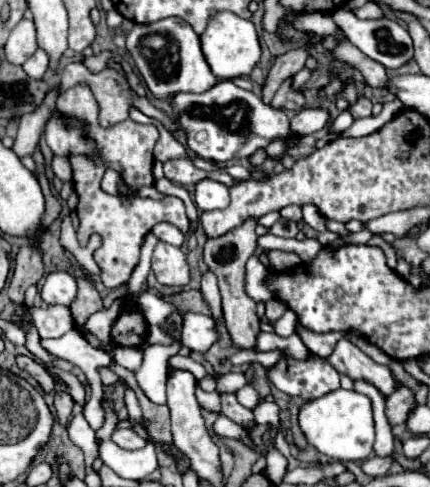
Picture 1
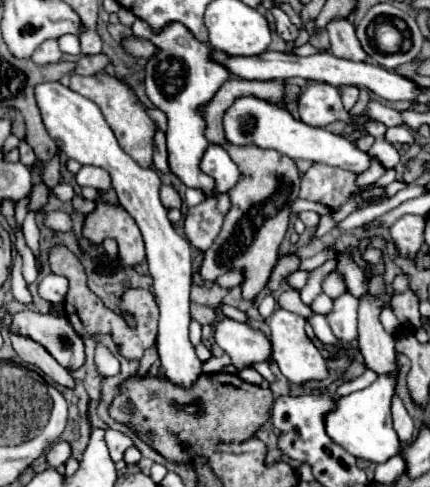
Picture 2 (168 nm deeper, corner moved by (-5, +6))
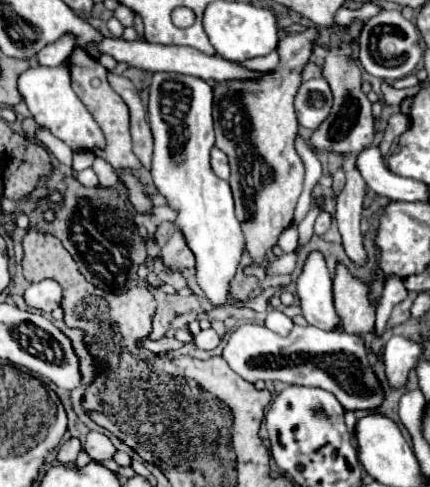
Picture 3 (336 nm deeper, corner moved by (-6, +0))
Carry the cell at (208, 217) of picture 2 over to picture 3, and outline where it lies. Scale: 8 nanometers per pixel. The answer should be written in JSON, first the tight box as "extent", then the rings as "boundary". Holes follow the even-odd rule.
{"extent":[157,232,195,272],"boundary":[[[179,232],[171,236],[171,240],[161,248],[157,258],[163,262],[167,272],[175,272],[175,270],[183,272],[187,268],[193,268],[195,264],[195,260],[191,258],[191,250],[187,250],[187,244],[183,242],[183,234]]]}

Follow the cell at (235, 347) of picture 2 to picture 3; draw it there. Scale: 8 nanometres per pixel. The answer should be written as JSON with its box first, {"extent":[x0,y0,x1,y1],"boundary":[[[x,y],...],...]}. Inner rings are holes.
{"extent":[225,324,385,412],"boundary":[[[245,324],[237,328],[227,346],[225,360],[233,372],[247,382],[281,380],[285,384],[305,384],[329,390],[337,396],[345,410],[375,412],[385,400],[381,382],[377,380],[365,350],[365,340],[359,334],[345,334],[337,330],[321,330],[317,326],[293,326],[287,336],[279,336],[265,326]]]}

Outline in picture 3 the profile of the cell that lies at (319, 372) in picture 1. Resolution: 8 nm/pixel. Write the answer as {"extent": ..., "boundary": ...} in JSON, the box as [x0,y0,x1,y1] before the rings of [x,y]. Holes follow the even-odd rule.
{"extent":[265,310,293,334],"boundary":[[[269,310],[265,318],[265,326],[277,334],[289,334],[289,328],[293,326],[293,322],[281,310]]]}

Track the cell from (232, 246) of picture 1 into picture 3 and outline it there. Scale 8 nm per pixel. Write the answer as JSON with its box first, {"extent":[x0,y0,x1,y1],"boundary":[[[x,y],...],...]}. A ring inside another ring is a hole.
{"extent":[213,28,317,264],"boundary":[[[317,28],[303,34],[289,34],[279,40],[279,64],[257,80],[225,80],[213,86],[215,146],[223,150],[231,164],[231,190],[237,218],[247,232],[247,250],[255,264],[267,260],[267,252],[277,244],[279,234],[291,224],[293,210],[303,190],[305,168],[295,150],[297,118],[293,98],[301,84],[301,74],[313,54]]]}

